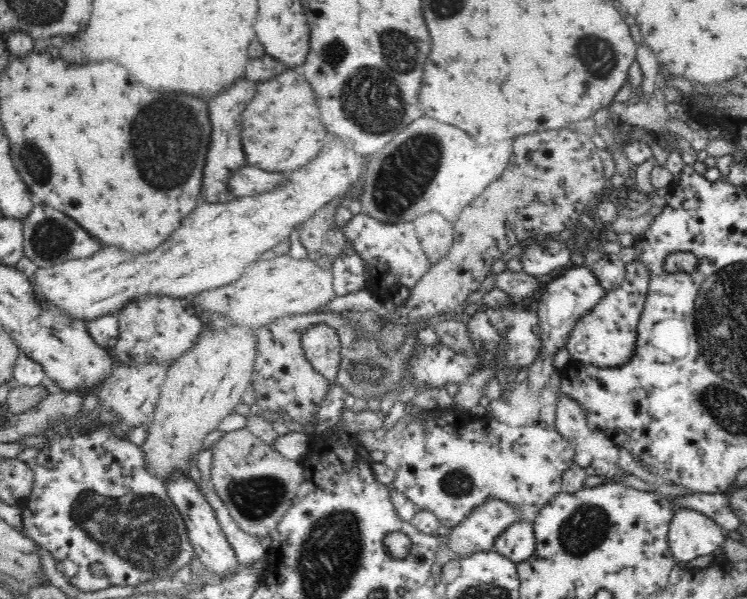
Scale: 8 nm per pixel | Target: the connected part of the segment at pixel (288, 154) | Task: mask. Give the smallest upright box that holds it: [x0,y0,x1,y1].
[242,69,326,172]

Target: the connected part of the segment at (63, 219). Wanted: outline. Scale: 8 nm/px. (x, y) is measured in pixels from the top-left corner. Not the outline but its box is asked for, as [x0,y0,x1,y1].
[22,204,102,269]

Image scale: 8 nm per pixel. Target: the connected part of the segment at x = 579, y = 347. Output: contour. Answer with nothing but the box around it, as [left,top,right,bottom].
[565,257,651,367]

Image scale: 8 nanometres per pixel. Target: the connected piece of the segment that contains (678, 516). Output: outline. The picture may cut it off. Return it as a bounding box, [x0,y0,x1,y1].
[668,508,729,566]

